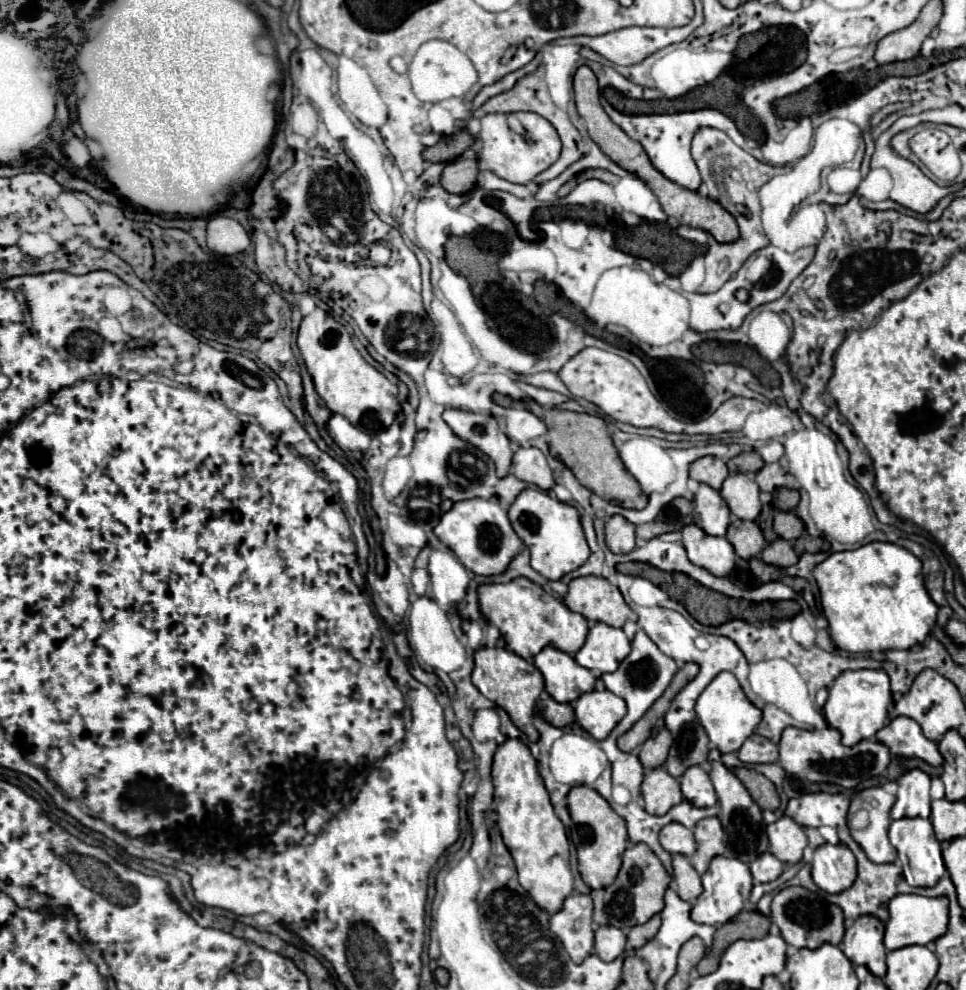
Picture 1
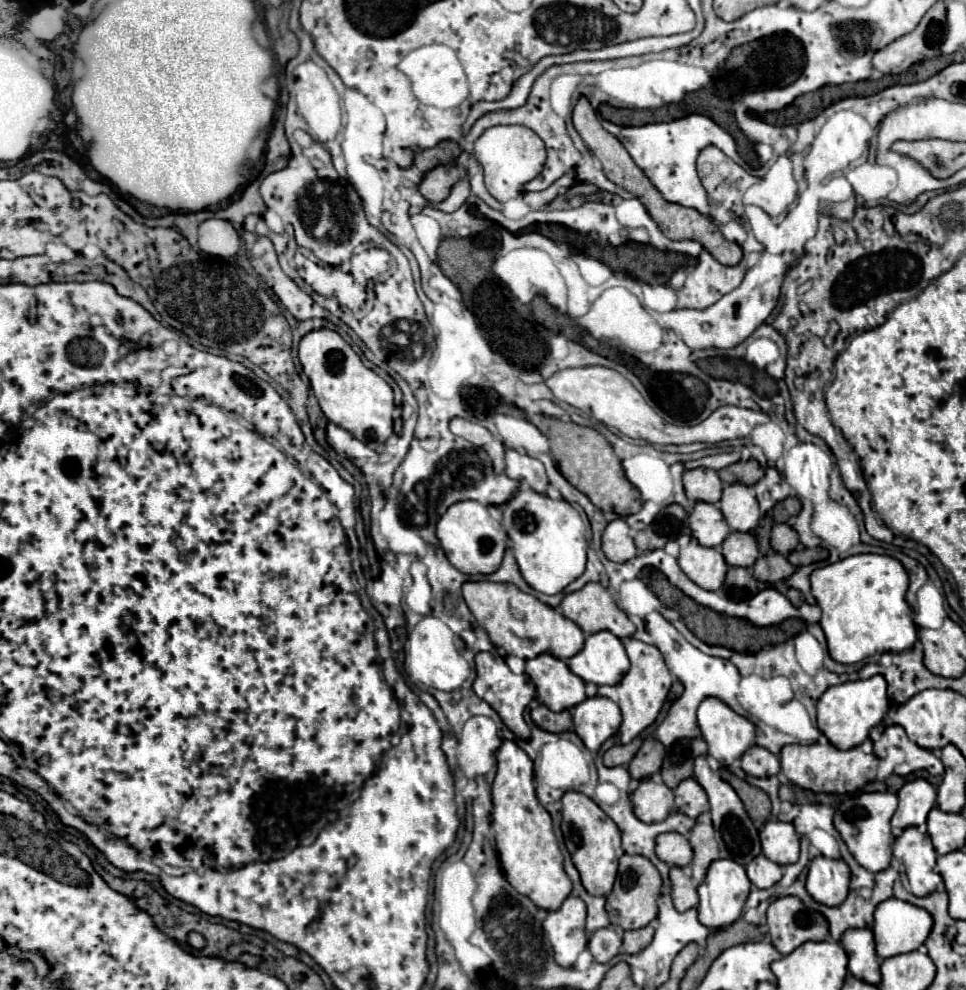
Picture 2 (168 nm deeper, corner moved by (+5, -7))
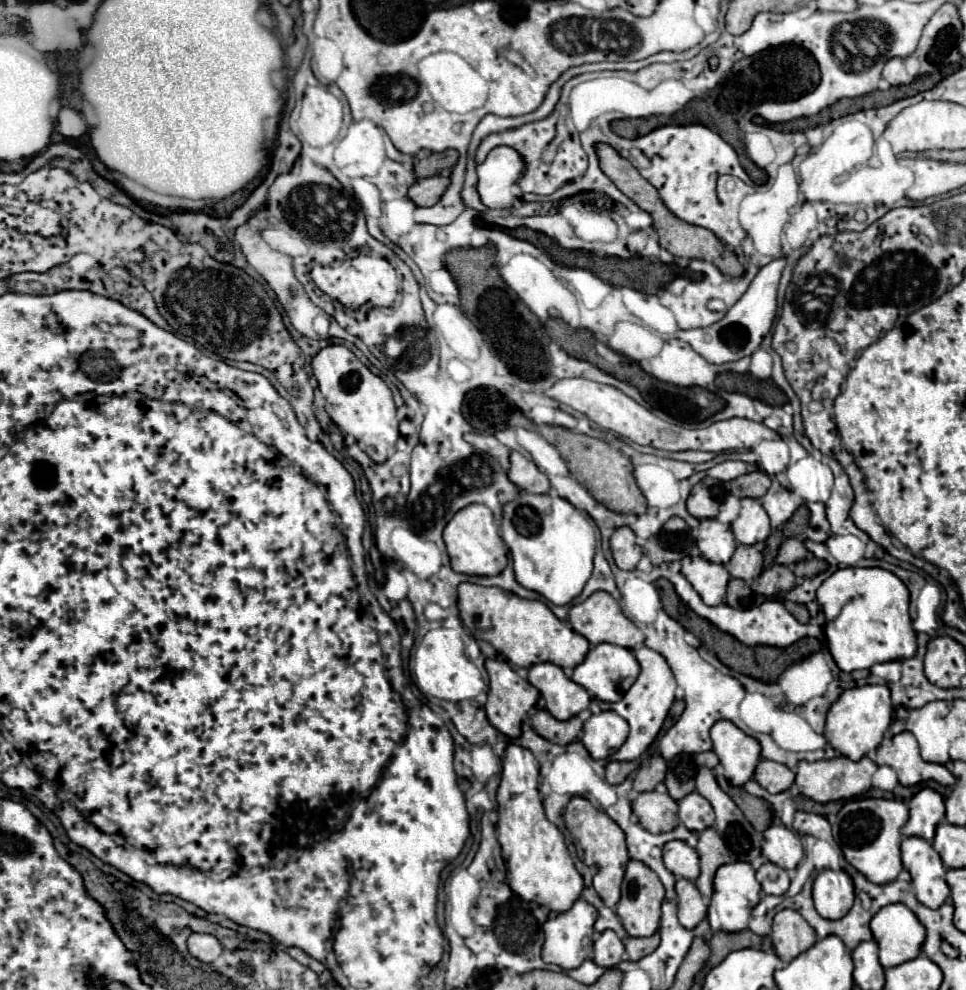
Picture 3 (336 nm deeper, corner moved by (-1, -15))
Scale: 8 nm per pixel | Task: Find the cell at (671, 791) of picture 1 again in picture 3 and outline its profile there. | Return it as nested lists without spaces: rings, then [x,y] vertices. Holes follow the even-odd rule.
[[[639,793],[633,803],[633,813],[637,813],[639,823],[651,833],[673,831],[679,825],[677,801],[667,793]]]

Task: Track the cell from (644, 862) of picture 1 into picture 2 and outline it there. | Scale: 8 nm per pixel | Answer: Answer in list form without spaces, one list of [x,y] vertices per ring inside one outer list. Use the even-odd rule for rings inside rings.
[[[623,855],[618,861],[617,879],[613,885],[613,891],[607,895],[605,901],[605,911],[611,919],[611,925],[619,925],[621,929],[641,929],[645,925],[649,925],[655,917],[657,917],[657,899],[661,895],[661,875],[659,871],[653,867],[653,863],[643,857],[643,855]]]

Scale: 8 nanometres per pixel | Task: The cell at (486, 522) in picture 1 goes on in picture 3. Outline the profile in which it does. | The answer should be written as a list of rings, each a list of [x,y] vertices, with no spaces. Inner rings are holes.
[[[475,503],[471,507],[463,507],[463,511],[459,511],[459,515],[451,519],[451,523],[447,523],[443,539],[447,545],[447,553],[451,557],[451,567],[457,573],[499,575],[499,571],[503,571],[503,567],[507,565],[507,549],[499,537],[499,529],[487,505]]]

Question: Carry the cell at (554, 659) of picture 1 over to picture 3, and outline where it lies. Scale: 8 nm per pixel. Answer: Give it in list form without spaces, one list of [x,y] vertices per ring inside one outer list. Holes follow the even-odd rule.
[[[539,663],[529,669],[527,681],[539,689],[547,703],[547,711],[555,719],[571,719],[589,707],[589,693],[565,677],[563,669],[553,663]]]

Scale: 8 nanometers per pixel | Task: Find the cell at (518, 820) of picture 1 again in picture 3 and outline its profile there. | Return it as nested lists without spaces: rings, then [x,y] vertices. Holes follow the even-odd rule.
[[[509,743],[505,749],[501,783],[497,789],[497,839],[503,849],[509,887],[525,901],[547,905],[551,911],[563,913],[581,897],[583,877],[573,865],[563,833],[545,817],[537,791],[539,777],[539,763],[531,751]]]

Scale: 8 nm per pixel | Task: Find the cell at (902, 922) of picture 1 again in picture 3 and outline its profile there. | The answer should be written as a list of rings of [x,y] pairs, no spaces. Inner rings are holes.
[[[903,903],[885,905],[871,919],[871,931],[879,945],[879,961],[885,969],[915,959],[925,939],[923,925]]]

